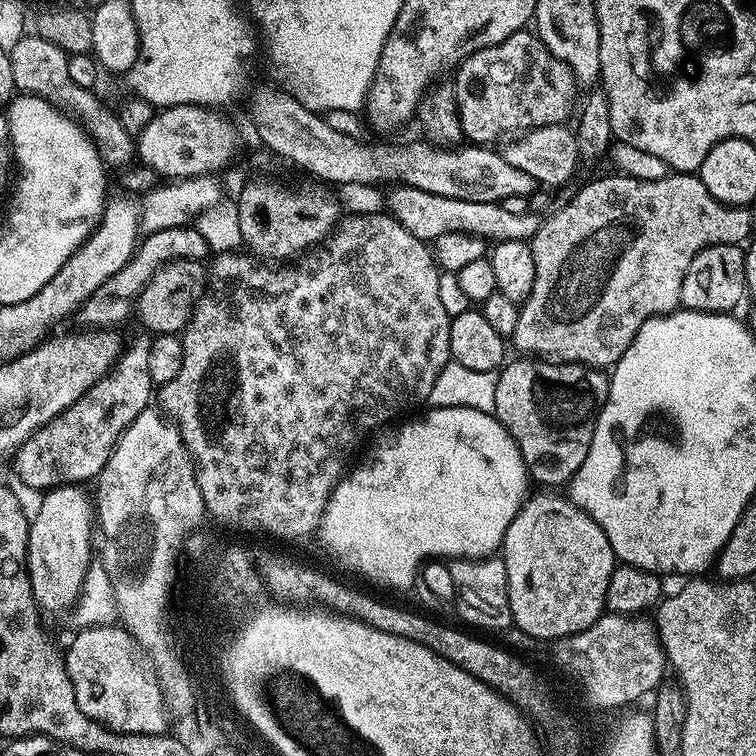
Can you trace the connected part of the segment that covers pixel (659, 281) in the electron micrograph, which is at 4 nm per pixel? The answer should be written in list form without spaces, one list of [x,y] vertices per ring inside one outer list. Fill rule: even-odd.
[[[615,174],[616,176],[604,176],[601,180],[592,180],[585,188],[580,188],[573,194],[572,200],[559,205],[552,215],[541,223],[530,243],[534,254],[534,290],[530,290],[530,298],[526,298],[520,305],[520,317],[518,326],[510,338],[510,344],[517,348],[517,353],[528,358],[539,358],[544,362],[557,364],[583,364],[586,368],[599,368],[608,370],[615,366],[626,354],[630,342],[638,334],[638,330],[655,316],[666,316],[669,312],[677,311],[681,307],[680,291],[682,282],[686,278],[686,270],[690,270],[690,262],[702,250],[706,250],[715,244],[739,244],[743,245],[749,239],[752,232],[752,208],[739,204],[723,204],[706,186],[696,174],[670,174],[666,178],[657,180],[639,180],[633,176]]]

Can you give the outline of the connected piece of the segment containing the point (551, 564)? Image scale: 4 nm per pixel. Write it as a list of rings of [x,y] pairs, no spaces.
[[[529,495],[506,530],[502,559],[506,566],[512,622],[526,635],[536,640],[555,642],[586,630],[605,614],[606,586],[610,586],[610,574],[618,567],[618,561],[602,526],[598,526],[598,522],[594,522],[594,518],[590,518],[590,514],[586,514],[567,495]]]

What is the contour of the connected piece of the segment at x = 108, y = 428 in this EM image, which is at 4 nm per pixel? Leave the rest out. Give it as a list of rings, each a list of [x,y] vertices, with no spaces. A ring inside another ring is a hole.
[[[147,335],[144,336],[138,337],[129,348],[127,345],[116,359],[115,366],[101,380],[94,382],[94,386],[90,386],[90,390],[82,394],[78,402],[62,410],[62,414],[58,414],[33,436],[26,438],[26,442],[14,457],[16,476],[26,487],[51,490],[62,488],[65,484],[80,486],[85,483],[83,480],[92,482],[99,477],[124,429],[130,426],[130,422],[134,422],[134,418],[138,418],[138,414],[142,414],[142,410],[149,408],[154,400],[154,385],[150,378],[149,365],[152,341]]]

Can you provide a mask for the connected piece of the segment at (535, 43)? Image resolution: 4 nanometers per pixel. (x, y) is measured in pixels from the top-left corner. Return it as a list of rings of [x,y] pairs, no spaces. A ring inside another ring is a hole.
[[[532,30],[515,32],[494,46],[470,54],[454,75],[460,125],[464,136],[476,146],[492,146],[495,140],[504,142],[536,128],[564,124],[578,104],[578,81],[572,67],[554,58]]]

